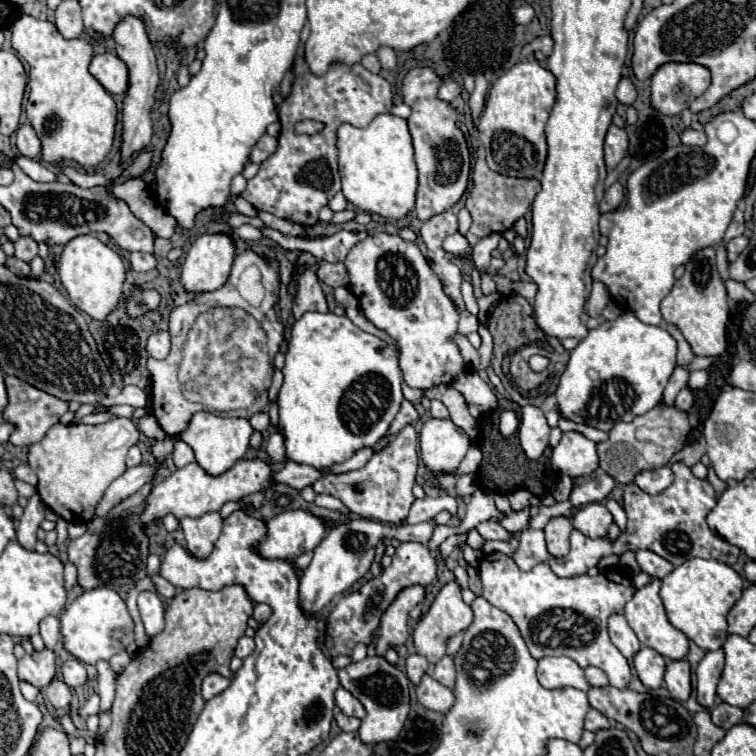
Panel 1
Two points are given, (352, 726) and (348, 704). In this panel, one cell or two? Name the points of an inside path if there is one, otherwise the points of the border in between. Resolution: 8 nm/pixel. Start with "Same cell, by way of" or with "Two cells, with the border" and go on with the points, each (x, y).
Two cells, with the border (337, 708), (347, 716), (361, 719)

